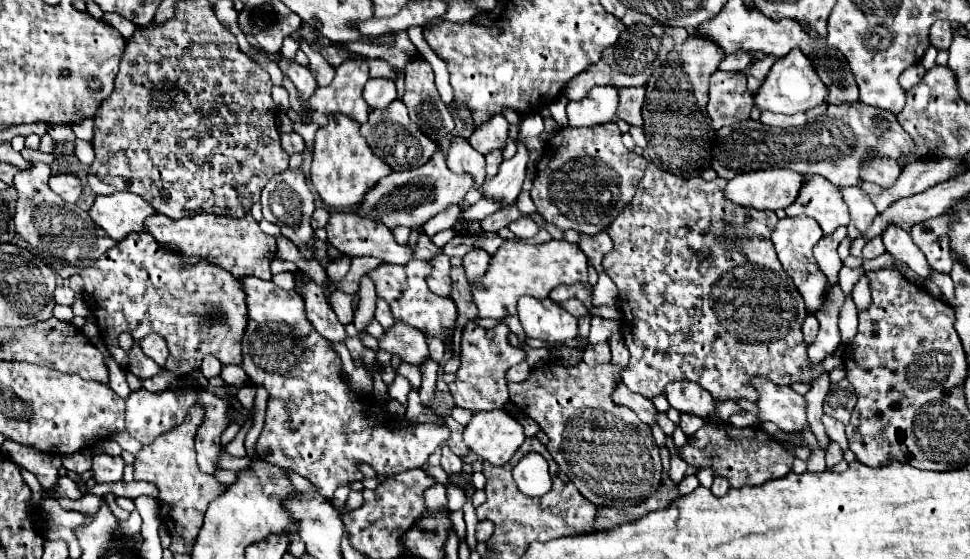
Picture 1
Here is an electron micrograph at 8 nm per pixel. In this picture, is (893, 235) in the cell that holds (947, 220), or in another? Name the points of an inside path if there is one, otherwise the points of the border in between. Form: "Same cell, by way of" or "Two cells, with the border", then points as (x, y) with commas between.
Two cells, with the border (910, 232), (911, 237), (915, 242), (915, 245), (919, 247), (919, 249), (923, 252), (923, 255), (925, 255), (927, 263), (930, 265), (930, 268)

